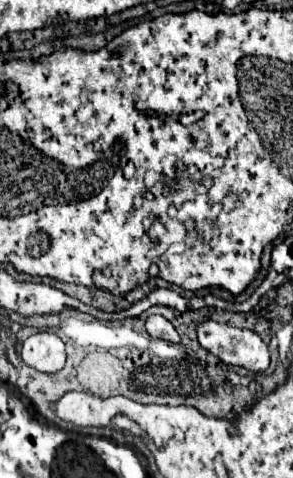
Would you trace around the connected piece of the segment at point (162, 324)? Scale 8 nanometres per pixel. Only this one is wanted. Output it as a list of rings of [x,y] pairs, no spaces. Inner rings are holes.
[[[149,316],[147,322],[145,322],[145,330],[153,338],[163,338],[163,340],[169,340],[169,342],[179,342],[179,336],[177,336],[175,328],[163,316]]]

